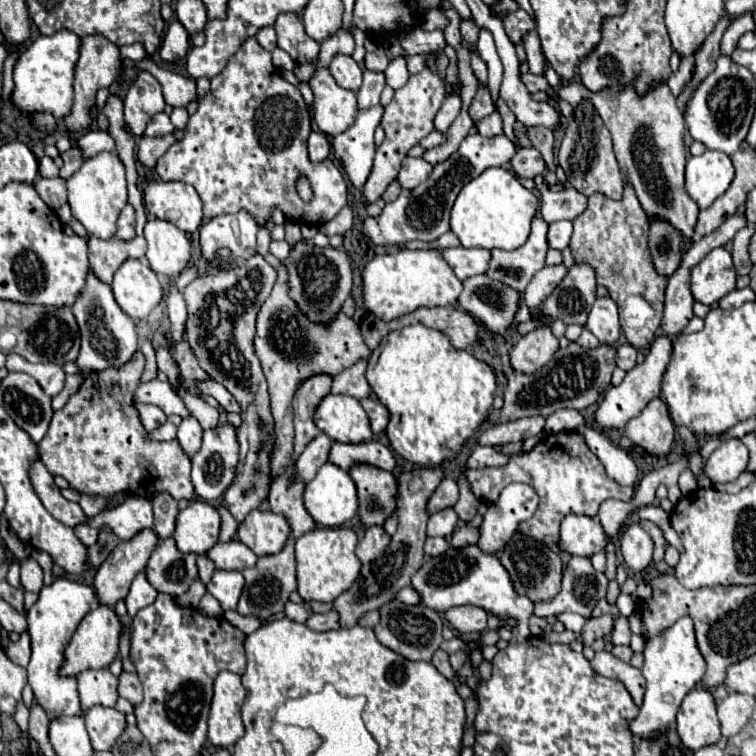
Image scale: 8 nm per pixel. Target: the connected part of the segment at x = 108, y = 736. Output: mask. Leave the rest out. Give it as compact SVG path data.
M93 706L85 712L85 724L93 750L109 750L125 730L125 714L115 708Z

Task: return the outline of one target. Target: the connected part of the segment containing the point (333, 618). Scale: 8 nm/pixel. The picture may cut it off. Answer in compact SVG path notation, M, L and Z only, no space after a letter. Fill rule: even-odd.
M331 610L331 612L325 612L325 614L311 614L305 622L307 628L315 630L315 632L327 632L327 630L337 630L339 628L339 616Z

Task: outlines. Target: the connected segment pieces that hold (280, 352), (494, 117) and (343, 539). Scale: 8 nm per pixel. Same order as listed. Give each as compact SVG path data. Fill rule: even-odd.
M287 264L277 266L277 282L271 296L263 302L257 314L257 334L255 334L255 352L261 360L265 378L269 382L271 394L271 412L275 418L275 454L271 460L273 476L283 472L283 466L291 460L293 446L293 396L297 388L311 376L327 374L337 376L345 368L353 366L361 358L367 360L371 350L363 344L359 326L353 318L337 312L329 324L313 324L299 306L289 298L289 268Z
M497 111L476 122L475 125L477 129L483 129L485 134L488 134L490 129L490 137L504 134L502 117Z
M315 528L295 542L297 552L297 582L303 600L333 602L347 586L351 586L361 570L361 562L355 556L357 536L349 528Z

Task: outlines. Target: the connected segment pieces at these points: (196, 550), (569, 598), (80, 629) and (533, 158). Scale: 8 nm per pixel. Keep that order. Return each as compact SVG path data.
M205 500L191 502L177 516L175 542L185 554L205 554L211 550L219 538L221 516L217 508Z
M573 556L563 572L561 592L547 600L535 604L534 615L546 617L559 612L577 612L585 618L591 616L591 608L607 592L607 578L591 566L589 558Z
M99 604L93 608L77 626L77 632L73 634L71 644L65 650L65 664L63 664L63 674L79 674L87 668L105 668L109 666L117 654L119 654L119 638L123 632L123 624L119 616L115 614L113 608Z
M519 148L519 152L511 158L509 170L519 178L535 178L537 174L545 172L545 162L541 152L535 148Z

